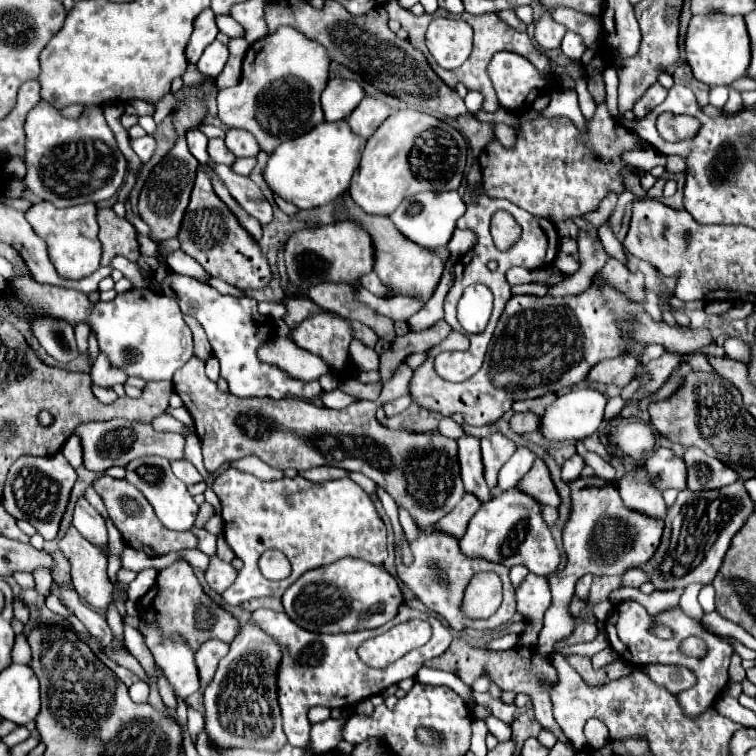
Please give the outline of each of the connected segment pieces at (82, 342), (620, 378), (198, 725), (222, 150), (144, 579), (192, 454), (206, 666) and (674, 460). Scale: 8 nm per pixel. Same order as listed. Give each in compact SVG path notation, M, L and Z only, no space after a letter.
M86 322L78 324L75 329L75 339L77 342L77 349L80 354L84 354L88 349L88 335L90 333L90 328Z
M621 355L619 359L605 359L599 361L591 371L589 379L599 383L615 383L619 387L625 387L631 383L631 379L637 375L639 361L631 355Z
M187 705L187 723L189 723L189 733L195 739L195 731L201 731L205 725L205 717L203 713L199 713L197 709L193 709L191 705Z
M209 139L209 157L215 163L225 163L225 165L235 163L235 155L225 147L223 139Z
M143 569L137 579L129 585L129 599L131 601L137 601L141 599L155 583L155 577L157 577L157 569Z
M195 435L187 437L185 451L187 451L185 459L187 459L187 461L191 461L191 463L199 469L199 473L203 475L203 481L206 482L211 477L211 474L205 471L205 467L203 467L203 461L201 461L201 443L199 443L199 439L197 439Z
M209 639L205 641L199 649L197 649L197 667L199 667L199 677L201 677L201 683L205 689L207 683L211 683L213 675L215 675L215 669L219 665L219 659L223 659L229 651L229 645L219 641L219 639Z
M659 447L653 457L645 461L647 471L653 479L653 483L665 491L669 487L673 489L685 489L687 487L687 467L681 457L677 457L671 449Z

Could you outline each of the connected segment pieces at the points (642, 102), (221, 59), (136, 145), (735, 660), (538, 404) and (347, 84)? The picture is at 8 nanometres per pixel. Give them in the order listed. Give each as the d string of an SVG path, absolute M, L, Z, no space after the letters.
M661 83L651 85L651 87L645 91L645 95L633 105L635 117L647 115L647 111L651 111L651 109L657 107L661 101L665 101L665 97L667 97L667 89L665 89Z
M215 39L215 41L203 51L203 55L201 55L199 63L197 63L197 69L199 69L199 73L203 73L205 77L217 77L217 75L223 71L227 59L229 59L229 47Z
M145 135L145 137L139 137L139 139L129 139L129 145L143 163L149 161L153 151L155 151L155 139L151 135Z
M733 651L729 666L729 681L741 683L746 679L746 670L742 667L741 657Z
M547 393L547 395L539 397L539 399L519 401L519 403L515 403L515 405L513 405L513 411L515 411L515 413L533 411L533 413L537 413L537 415L543 415L543 413L545 413L545 409L547 409L547 405L551 405L555 399L557 399L557 395L555 395L555 393Z
M331 79L321 95L323 113L327 121L349 117L351 111L365 97L365 89L355 79Z

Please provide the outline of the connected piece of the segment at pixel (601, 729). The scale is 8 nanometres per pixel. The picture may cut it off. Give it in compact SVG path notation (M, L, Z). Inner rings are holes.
M589 719L585 725L585 737L591 749L601 749L609 741L609 731L599 719Z

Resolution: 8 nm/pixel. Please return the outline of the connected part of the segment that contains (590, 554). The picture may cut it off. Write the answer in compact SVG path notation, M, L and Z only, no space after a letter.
M579 477L569 483L569 487L573 509L571 519L563 529L563 545L569 561L563 571L547 577L553 603L545 613L545 625L539 633L539 643L535 647L541 657L551 657L555 645L571 637L575 631L577 621L569 611L569 603L574 596L577 579L587 573L595 577L621 577L625 571L645 565L655 555L665 527L663 519L655 519L625 507L615 483L599 477Z

